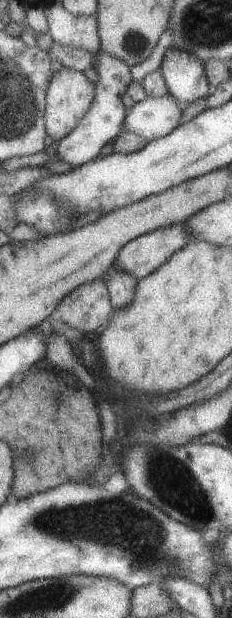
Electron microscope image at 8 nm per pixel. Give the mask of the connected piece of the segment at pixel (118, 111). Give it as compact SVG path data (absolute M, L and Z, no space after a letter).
M100 50L94 54L94 66L92 68L98 76L98 80L94 82L96 84L94 84L92 104L84 116L80 118L76 127L58 141L58 146L56 146L58 159L70 164L71 167L78 167L97 159L102 147L112 143L123 130L122 122L126 116L121 97L126 93L126 88L131 82L130 66L124 60L110 56L108 52Z

